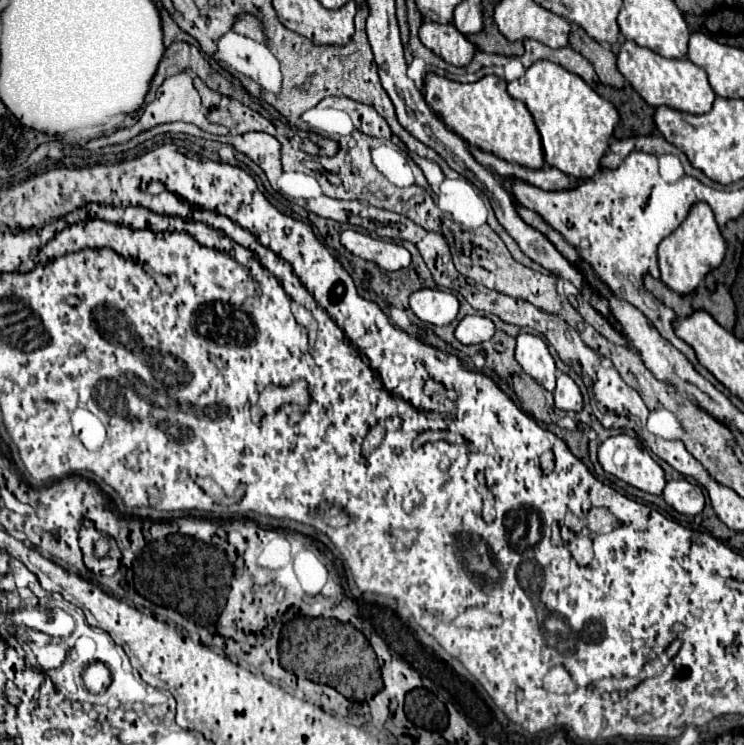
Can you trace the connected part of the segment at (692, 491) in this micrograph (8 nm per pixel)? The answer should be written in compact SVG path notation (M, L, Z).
M670 480L662 492L666 504L670 504L676 512L696 516L704 510L704 494L698 486L686 480Z

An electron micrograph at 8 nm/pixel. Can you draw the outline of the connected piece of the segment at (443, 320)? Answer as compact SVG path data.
M422 288L410 296L410 308L414 314L434 326L450 324L458 314L458 298L448 290Z

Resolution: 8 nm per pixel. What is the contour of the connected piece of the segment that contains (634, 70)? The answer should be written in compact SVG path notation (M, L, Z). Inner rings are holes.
M626 40L620 46L618 52L618 70L620 74L632 84L632 88L652 106L670 106L674 110L690 112L690 114L704 114L712 108L712 102L716 98L712 86L708 84L706 72L698 66L694 66L688 58L664 58L650 48L638 46L632 40Z

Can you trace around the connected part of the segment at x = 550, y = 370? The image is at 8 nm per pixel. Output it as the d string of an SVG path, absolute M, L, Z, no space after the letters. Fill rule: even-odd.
M522 332L516 336L516 360L518 364L546 390L554 390L556 386L556 364L552 354L548 352L546 342L536 336Z

